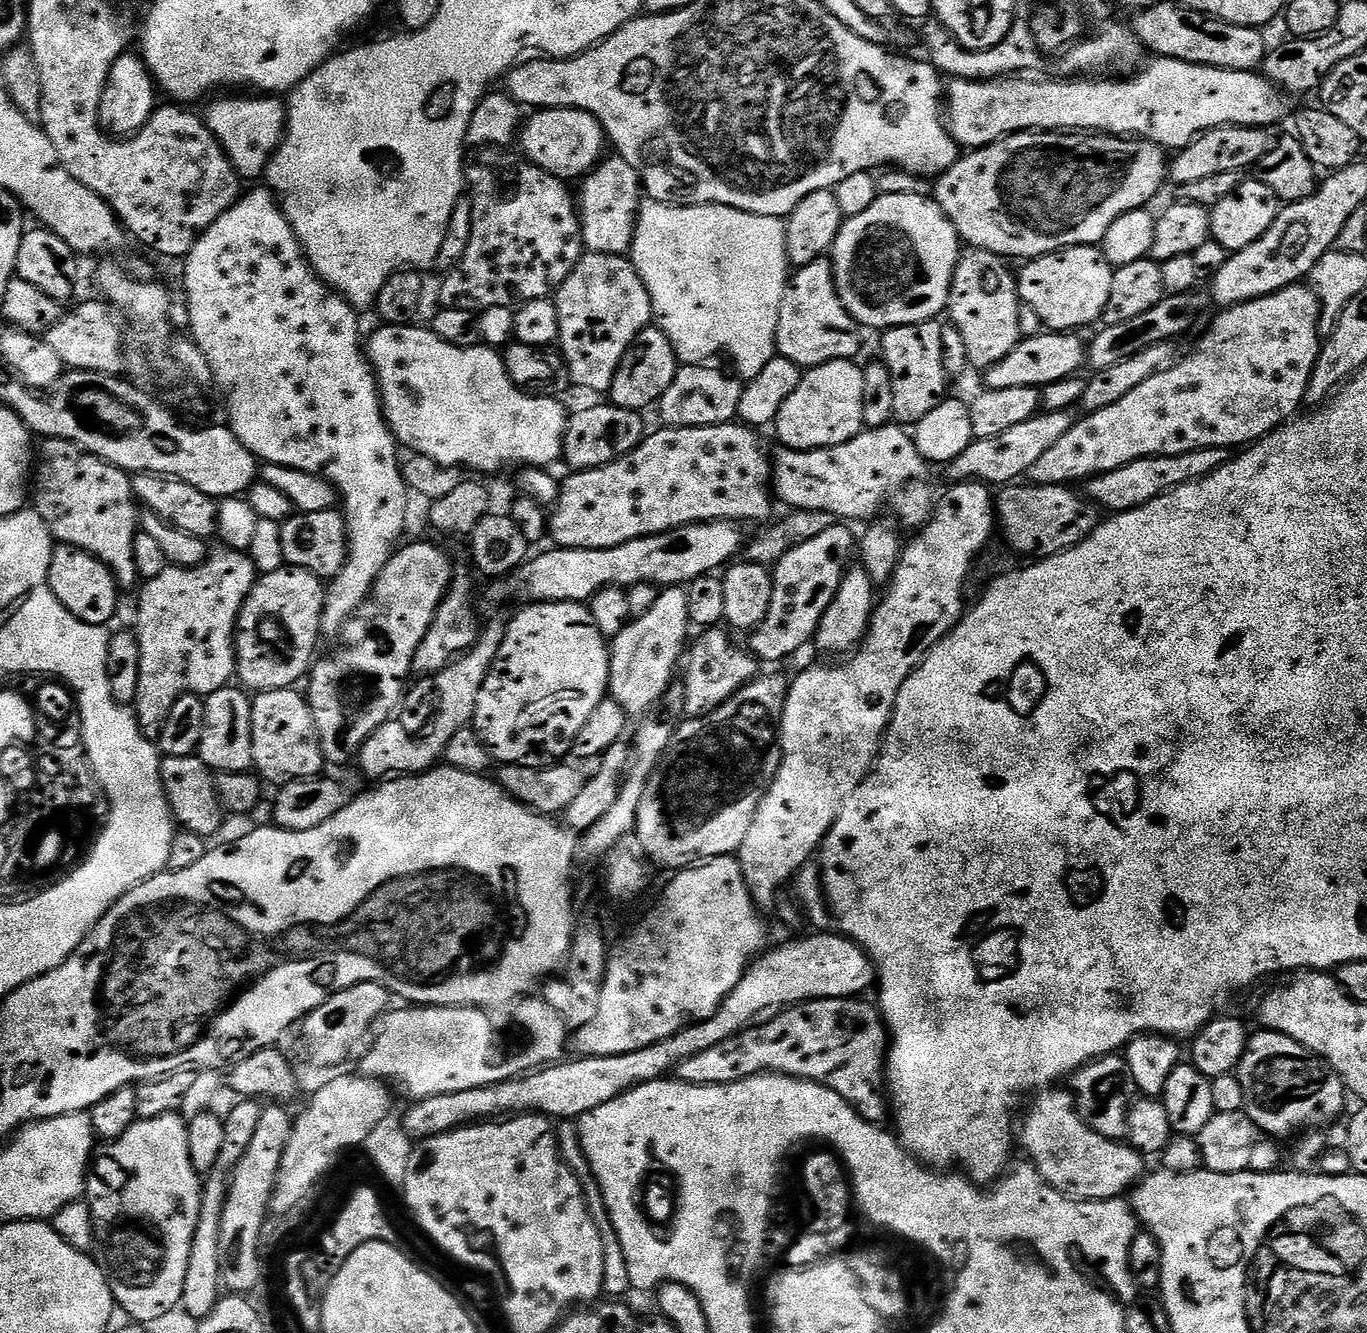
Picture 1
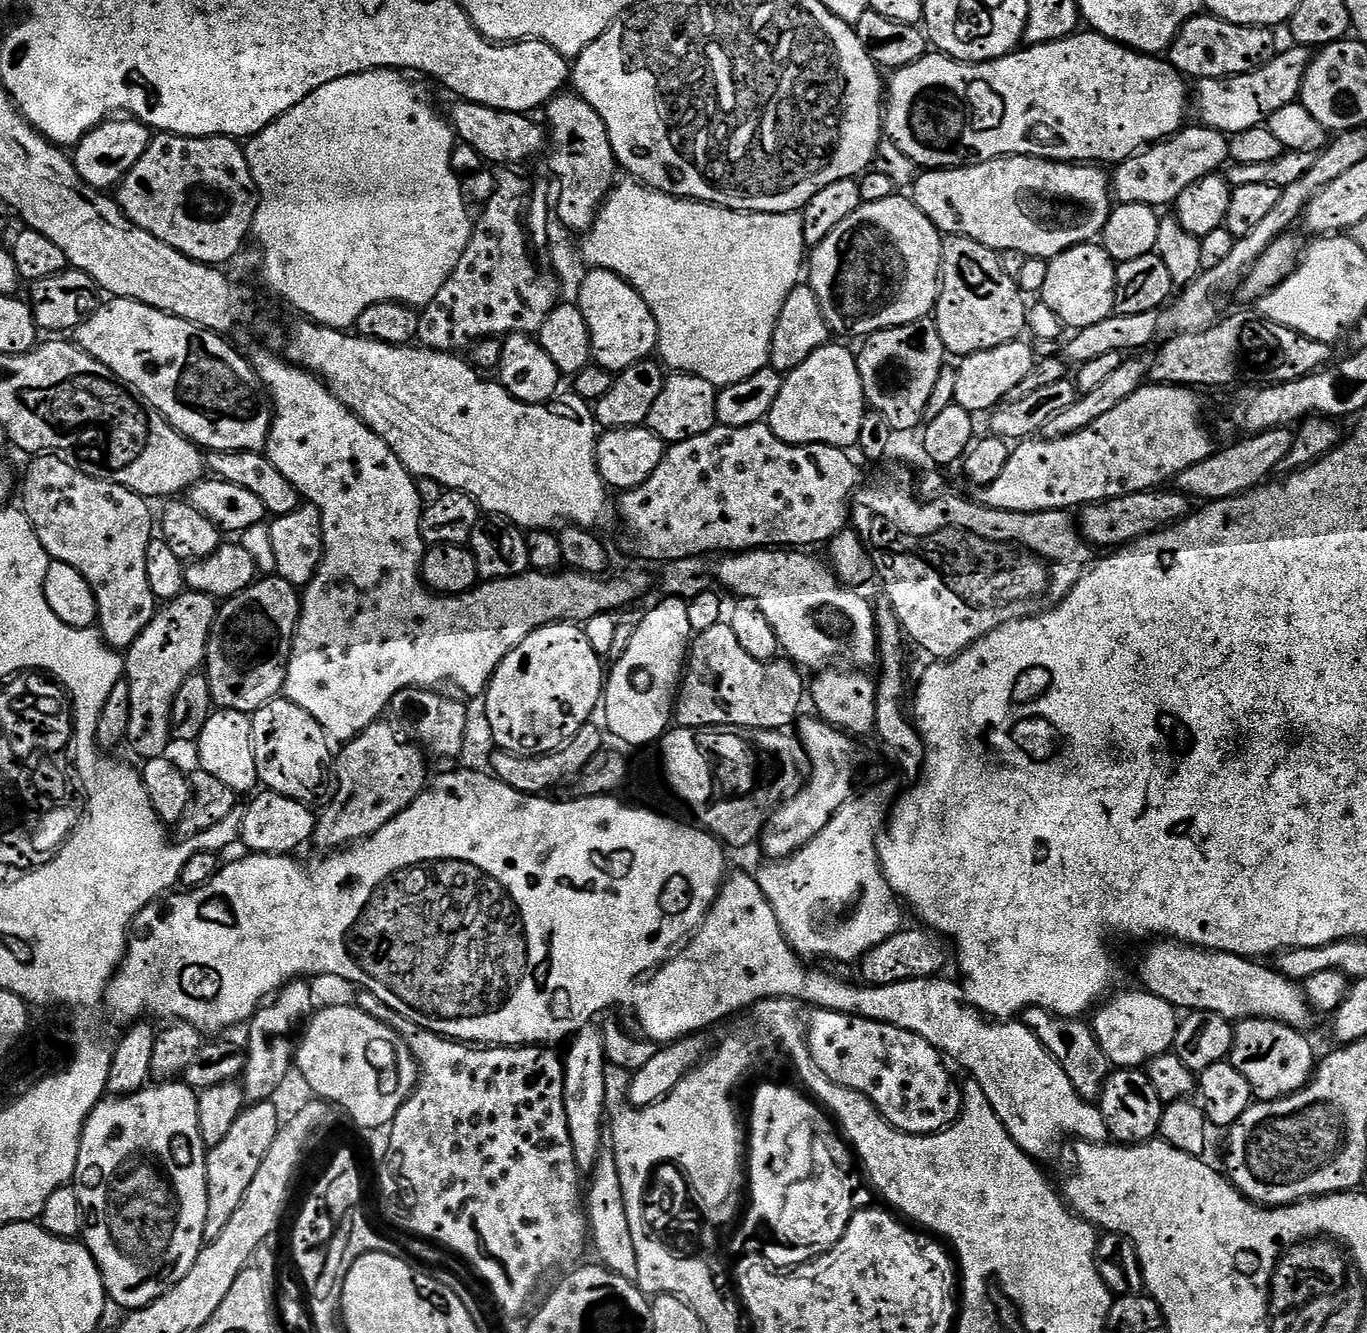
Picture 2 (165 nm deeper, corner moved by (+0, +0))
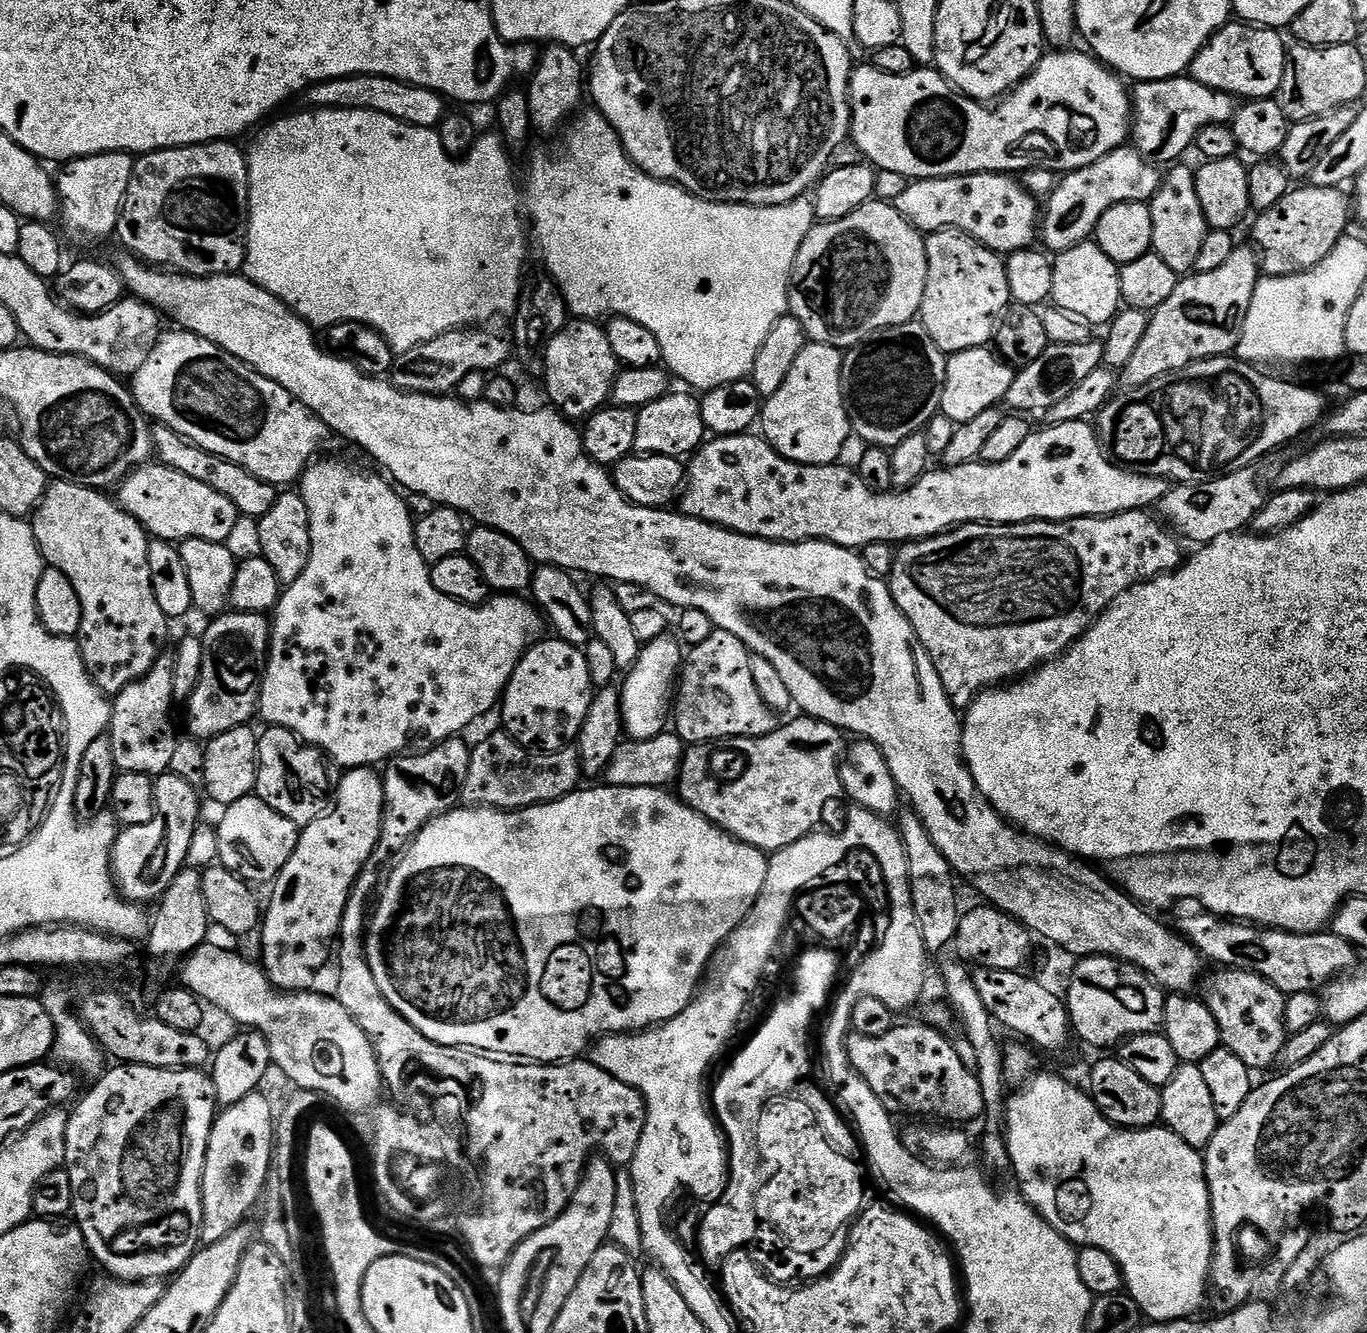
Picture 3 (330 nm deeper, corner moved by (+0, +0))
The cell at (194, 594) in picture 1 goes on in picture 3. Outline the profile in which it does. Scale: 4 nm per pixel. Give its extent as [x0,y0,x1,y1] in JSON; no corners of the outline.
[110,655,178,778]

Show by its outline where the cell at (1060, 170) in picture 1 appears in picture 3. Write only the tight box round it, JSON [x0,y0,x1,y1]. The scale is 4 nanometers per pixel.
[894,172,1038,254]

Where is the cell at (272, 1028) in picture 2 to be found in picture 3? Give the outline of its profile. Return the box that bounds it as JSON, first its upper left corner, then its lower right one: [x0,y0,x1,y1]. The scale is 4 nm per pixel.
[259,767,384,992]

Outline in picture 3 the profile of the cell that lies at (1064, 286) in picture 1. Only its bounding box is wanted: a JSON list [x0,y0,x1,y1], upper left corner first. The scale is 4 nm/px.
[1051,242,1121,326]

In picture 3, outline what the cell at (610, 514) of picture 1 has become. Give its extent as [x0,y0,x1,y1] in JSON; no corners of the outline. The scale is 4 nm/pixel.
[678,420,1170,550]

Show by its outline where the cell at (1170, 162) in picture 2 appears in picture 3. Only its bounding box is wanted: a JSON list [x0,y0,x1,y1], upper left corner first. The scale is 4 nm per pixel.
[1038,146,1161,254]

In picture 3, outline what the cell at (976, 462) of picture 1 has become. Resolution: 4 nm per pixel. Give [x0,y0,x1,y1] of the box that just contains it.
[1119,246,1262,389]

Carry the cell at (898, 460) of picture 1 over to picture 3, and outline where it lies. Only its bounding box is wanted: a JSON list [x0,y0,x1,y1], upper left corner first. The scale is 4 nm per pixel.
[890,510,1186,710]

